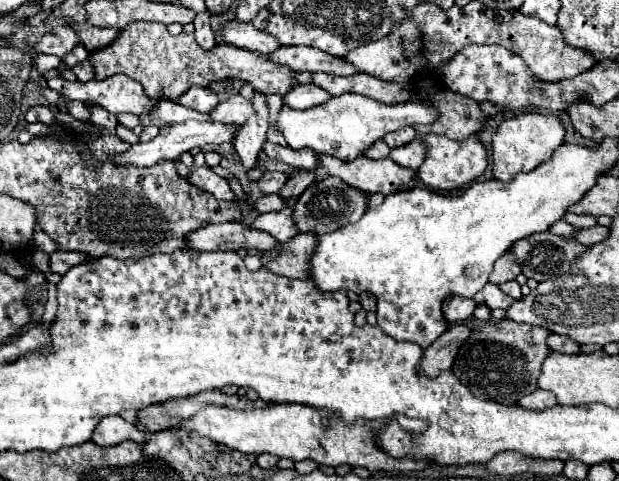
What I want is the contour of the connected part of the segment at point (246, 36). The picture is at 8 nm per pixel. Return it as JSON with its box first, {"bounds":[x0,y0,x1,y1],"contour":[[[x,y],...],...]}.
{"bounds":[221,20,279,54],"contour":[[[237,20],[227,22],[221,26],[221,38],[225,44],[233,44],[237,48],[245,48],[251,52],[261,52],[261,54],[269,54],[271,50],[279,48],[279,42],[275,42],[275,38],[271,38],[267,32],[255,30],[255,26],[249,24],[241,24]]]}

